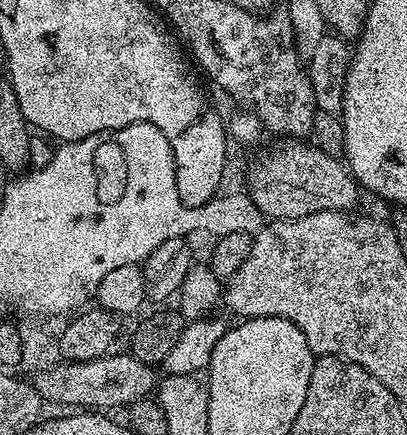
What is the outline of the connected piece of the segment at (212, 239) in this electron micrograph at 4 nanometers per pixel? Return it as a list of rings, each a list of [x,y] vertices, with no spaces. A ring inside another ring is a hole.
[[[147,117],[145,118],[133,118],[132,121],[129,121],[126,125],[128,129],[137,128],[137,126],[148,126],[149,128],[153,128],[157,131],[157,133],[161,134],[162,140],[165,140],[167,143],[167,149],[169,149],[169,155],[171,155],[171,173],[173,173],[173,187],[175,187],[175,193],[177,193],[177,199],[179,199],[179,203],[181,203],[181,207],[185,209],[185,211],[197,211],[197,209],[207,209],[213,201],[217,201],[221,195],[229,195],[229,193],[239,193],[239,195],[243,195],[243,197],[247,197],[249,199],[249,203],[255,207],[255,211],[257,211],[257,217],[259,217],[259,221],[257,221],[257,227],[253,227],[253,229],[247,229],[247,227],[243,227],[243,229],[231,229],[231,231],[209,231],[209,229],[205,229],[203,225],[201,227],[193,227],[193,229],[189,229],[189,231],[183,231],[183,233],[177,233],[170,237],[161,238],[155,248],[160,248],[160,244],[166,245],[171,241],[182,241],[182,245],[185,245],[185,249],[187,254],[191,256],[193,259],[201,258],[206,259],[206,263],[208,264],[209,272],[213,273],[214,280],[217,281],[218,285],[218,297],[213,298],[211,301],[212,312],[219,312],[225,315],[233,315],[235,314],[235,308],[229,302],[229,290],[232,289],[233,281],[236,281],[236,277],[240,276],[241,269],[244,269],[244,265],[248,264],[249,257],[252,256],[253,249],[256,249],[256,244],[254,241],[260,240],[261,234],[265,232],[265,230],[272,228],[272,225],[284,224],[285,222],[298,222],[304,221],[304,219],[308,217],[320,216],[323,213],[328,213],[330,209],[328,207],[317,207],[317,209],[313,209],[313,211],[305,211],[305,213],[299,213],[299,215],[277,215],[277,213],[271,213],[271,211],[267,211],[267,209],[263,209],[261,207],[261,203],[259,201],[255,201],[255,197],[253,197],[253,193],[251,193],[251,189],[249,189],[249,183],[247,183],[247,173],[245,173],[245,181],[243,181],[243,175],[237,175],[237,171],[233,169],[235,167],[235,159],[237,157],[243,156],[243,151],[241,149],[234,149],[231,147],[231,141],[229,138],[225,138],[222,142],[222,156],[221,156],[221,169],[218,169],[218,176],[216,184],[213,185],[213,189],[209,190],[208,196],[205,196],[204,200],[201,201],[190,201],[186,200],[184,193],[181,191],[180,181],[181,181],[181,171],[182,171],[182,157],[177,157],[177,145],[173,145],[173,137],[169,137],[169,133],[165,133],[165,128],[162,128],[161,125],[158,125],[156,121],[149,120]],[[234,234],[240,234],[242,236],[246,236],[248,240],[252,243],[249,244],[248,249],[245,250],[245,256],[241,258],[240,264],[237,264],[236,268],[233,269],[232,272],[229,273],[219,273],[217,272],[216,265],[214,262],[216,261],[217,249],[218,245],[221,245],[221,242],[225,240],[227,237],[231,237]]]

